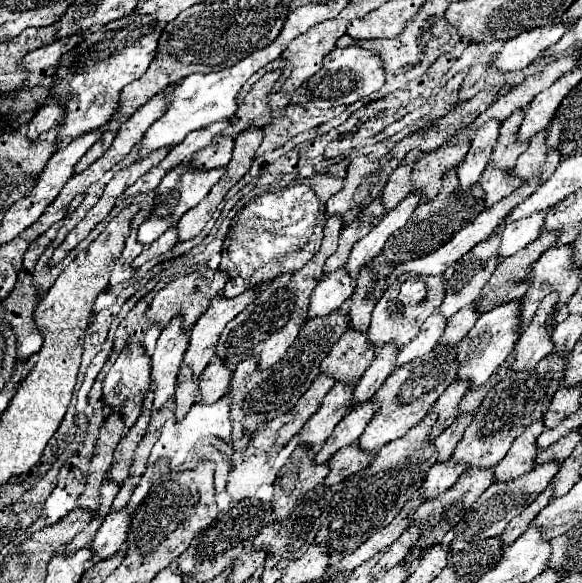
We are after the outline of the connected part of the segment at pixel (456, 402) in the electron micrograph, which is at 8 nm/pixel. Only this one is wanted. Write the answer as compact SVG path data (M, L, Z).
M458 380L454 384L450 384L446 388L446 392L438 398L438 402L434 404L432 412L438 414L438 424L432 428L434 438L446 428L450 426L450 422L454 422L454 418L458 416L458 408L460 408L460 400L462 396L470 390L470 380Z

